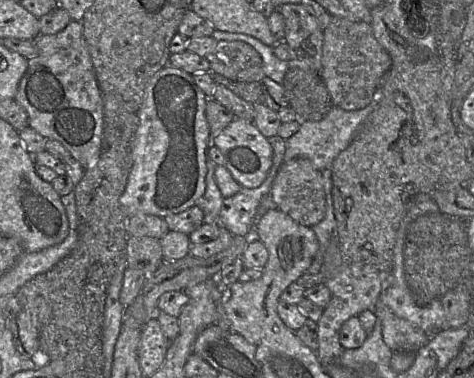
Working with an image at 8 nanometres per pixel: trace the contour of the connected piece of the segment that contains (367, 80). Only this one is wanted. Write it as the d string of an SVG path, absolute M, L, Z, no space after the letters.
M332 16L330 23L323 29L323 48L318 75L331 96L333 106L346 111L361 110L376 100L378 87L384 74L389 70L392 60L388 52L378 43L368 23L352 21Z

